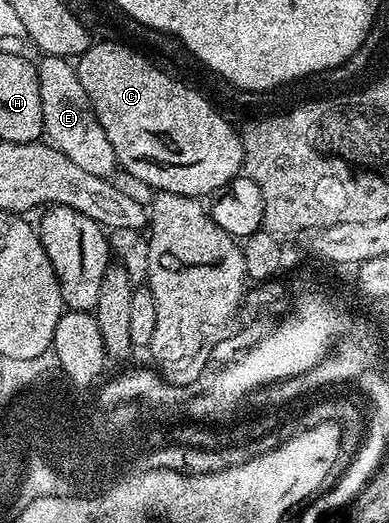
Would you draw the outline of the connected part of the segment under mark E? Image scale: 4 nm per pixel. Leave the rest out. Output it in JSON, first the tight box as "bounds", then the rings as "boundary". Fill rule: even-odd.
{"bounds":[37,56,118,178],"boundary":[[[43,56],[37,64],[40,83],[40,101],[43,136],[47,142],[64,153],[81,170],[100,177],[109,178],[115,172],[118,160],[100,127],[98,116],[90,102],[90,96],[80,83],[75,66],[67,59],[56,56]]]}

